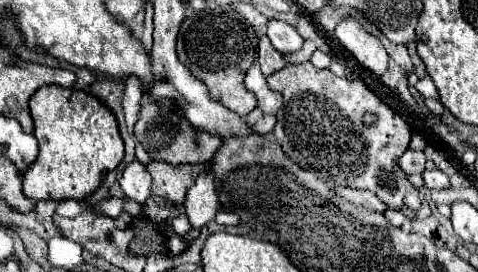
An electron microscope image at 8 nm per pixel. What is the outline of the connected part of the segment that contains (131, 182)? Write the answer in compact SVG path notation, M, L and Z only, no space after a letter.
M138 160L130 162L130 164L124 168L124 174L122 174L122 178L120 178L122 192L124 192L128 198L132 198L132 200L136 200L136 202L140 202L140 204L144 204L144 202L152 196L150 184L152 184L152 176L150 176L150 172L146 170L146 166L140 164Z

